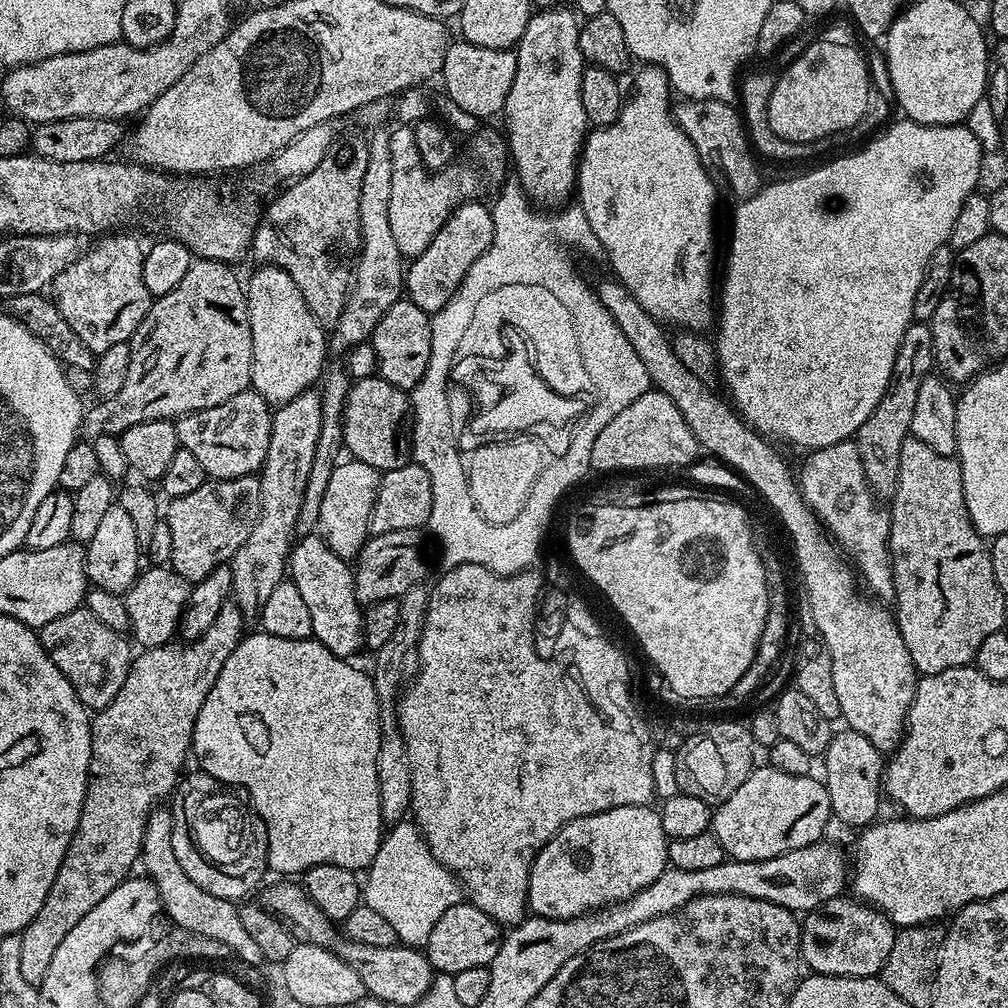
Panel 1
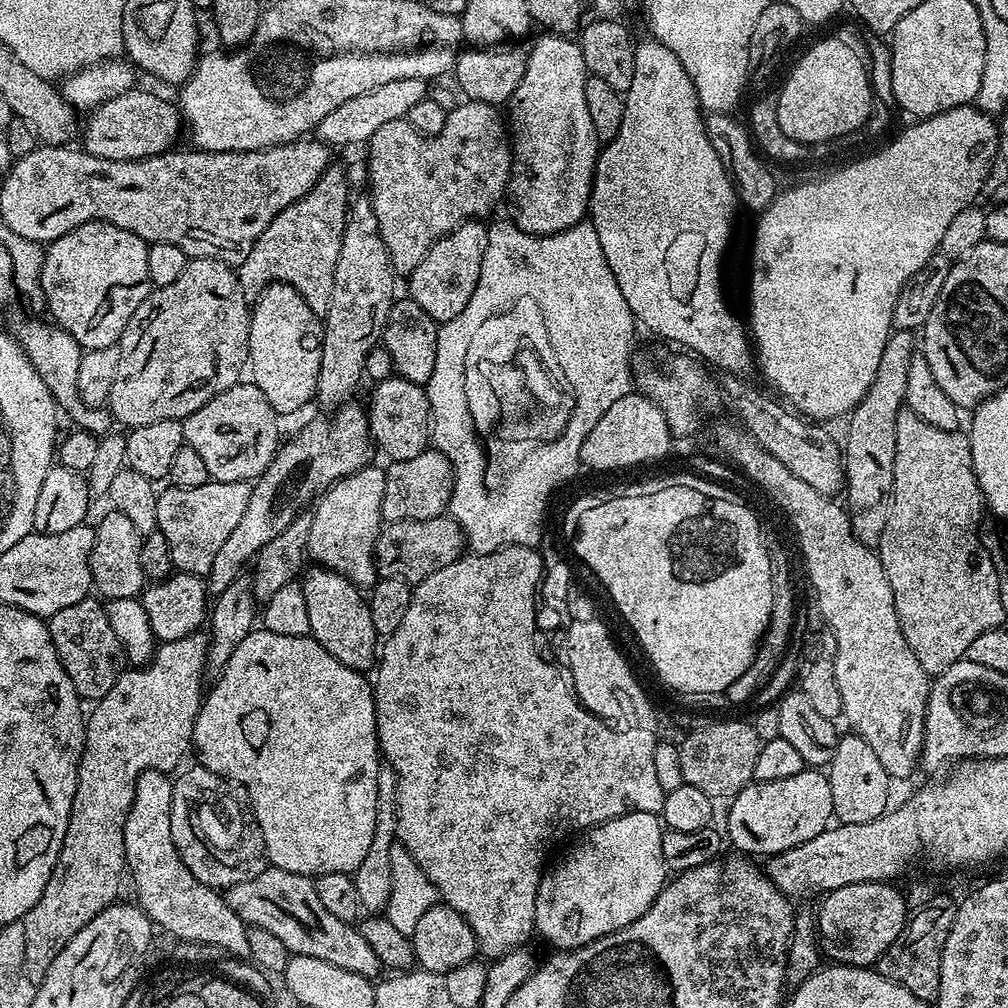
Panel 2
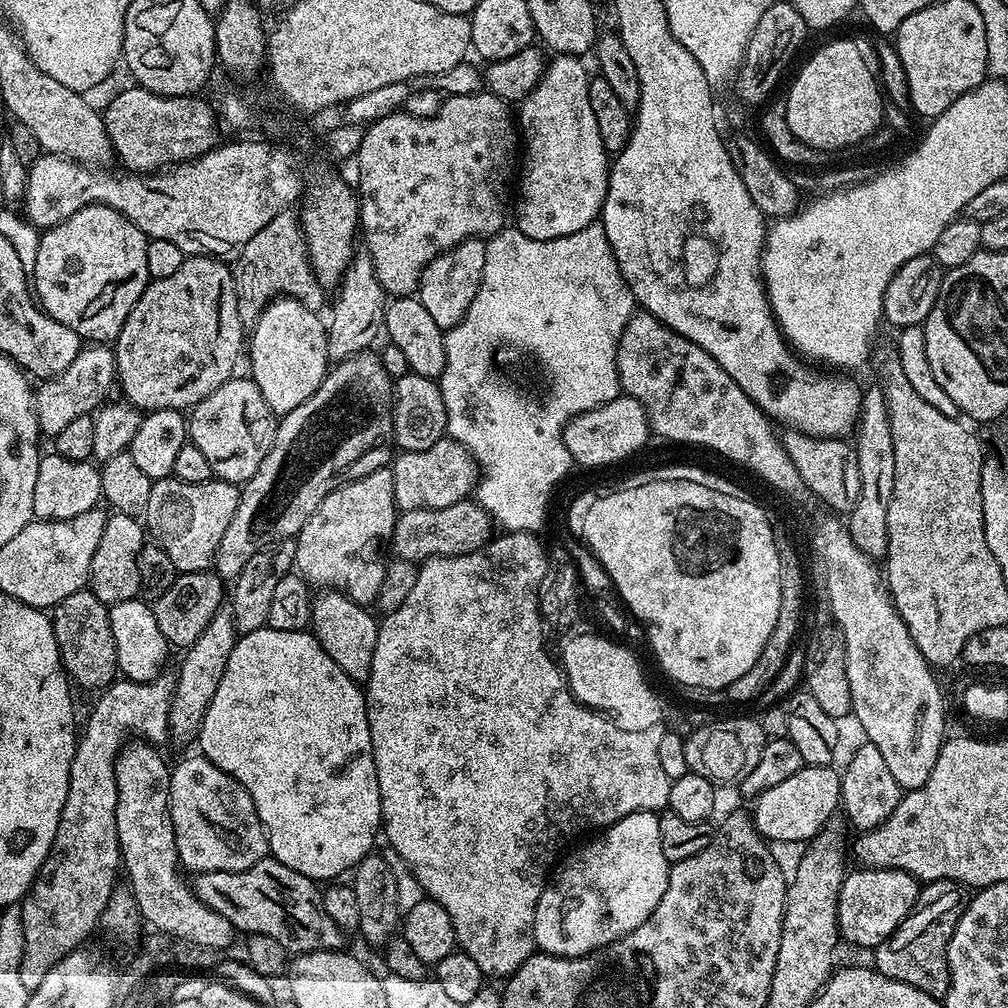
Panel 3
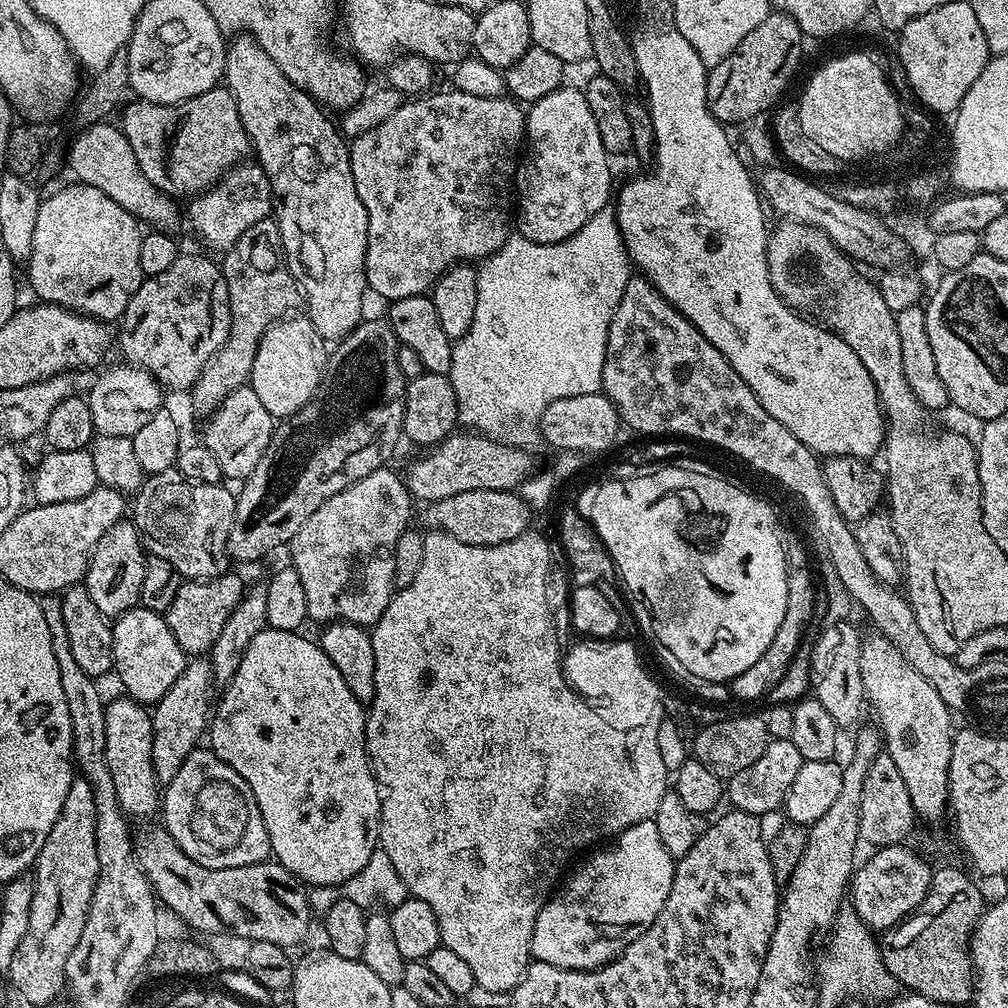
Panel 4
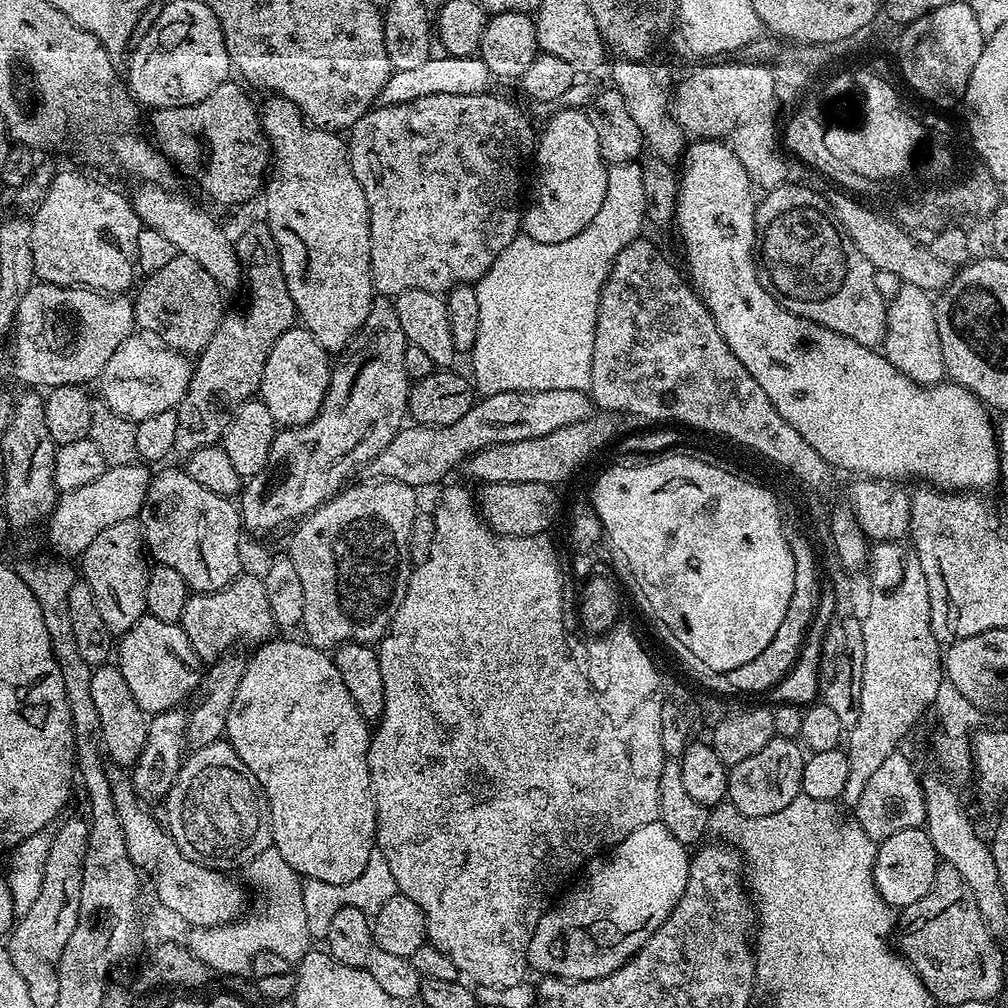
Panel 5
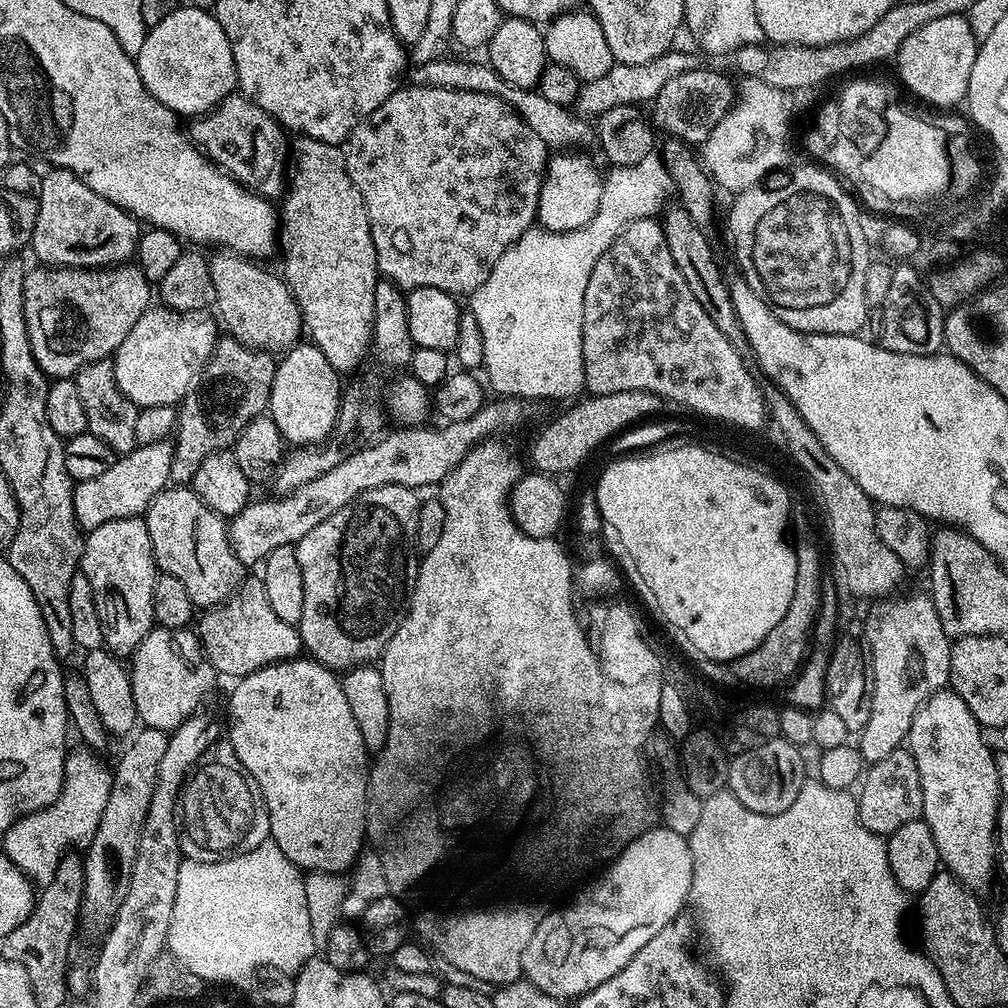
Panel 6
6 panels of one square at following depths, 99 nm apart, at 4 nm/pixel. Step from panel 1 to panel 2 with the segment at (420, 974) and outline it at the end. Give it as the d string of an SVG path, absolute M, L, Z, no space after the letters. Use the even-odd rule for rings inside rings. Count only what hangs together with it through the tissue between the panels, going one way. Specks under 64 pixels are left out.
M266 866L254 878L229 886L226 899L230 910L234 910L244 924L270 930L292 956L313 956L359 976L376 978L381 975L378 954L370 950L370 942L362 938L359 927L334 918L334 914L322 906L315 883L309 877Z

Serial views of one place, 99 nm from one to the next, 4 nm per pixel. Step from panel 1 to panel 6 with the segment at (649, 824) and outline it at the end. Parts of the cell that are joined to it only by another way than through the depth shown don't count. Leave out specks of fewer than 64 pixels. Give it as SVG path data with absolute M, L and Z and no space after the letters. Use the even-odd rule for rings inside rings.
M653 826L638 838L634 838L621 852L616 853L614 859L605 868L608 869L581 894L580 900L566 905L565 908L557 907L549 912L546 918L542 918L538 930L534 930L534 938L530 938L526 950L522 950L523 979L532 983L537 992L544 992L557 1002L575 1001L576 997L602 986L602 982L606 982L606 978L614 978L614 974L618 974L618 970L622 970L622 966L626 966L626 962L630 962L630 958L634 958L634 954L638 954L638 950L642 950L642 946L646 946L646 942L650 942L650 938L654 938L654 934L658 934L658 930L662 930L662 926L666 926L675 916L681 915L685 911L692 895L692 855L688 837L674 834L674 830L663 826Z

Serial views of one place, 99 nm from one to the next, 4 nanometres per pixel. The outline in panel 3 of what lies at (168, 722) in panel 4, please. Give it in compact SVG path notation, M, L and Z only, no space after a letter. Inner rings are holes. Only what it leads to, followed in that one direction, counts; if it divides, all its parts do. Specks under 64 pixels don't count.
M221 606L210 618L210 626L198 634L198 638L183 653L184 661L180 664L180 674L175 675L176 689L172 691L170 706L170 722L168 735L180 744L188 744L200 735L202 718L206 718L206 710L210 706L210 698L214 698L214 690L218 690L218 682L222 682L222 673L226 671L226 658L230 658L230 650L234 650L238 639L236 623L232 620L232 609Z

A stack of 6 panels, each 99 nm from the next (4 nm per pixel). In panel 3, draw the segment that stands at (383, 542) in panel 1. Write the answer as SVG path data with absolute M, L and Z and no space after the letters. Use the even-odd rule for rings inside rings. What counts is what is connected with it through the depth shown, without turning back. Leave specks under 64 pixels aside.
M469 498L454 502L454 506L442 506L442 510L410 510L400 512L392 531L390 548L401 560L423 562L435 556L466 555L479 550L493 539L494 521L488 511Z

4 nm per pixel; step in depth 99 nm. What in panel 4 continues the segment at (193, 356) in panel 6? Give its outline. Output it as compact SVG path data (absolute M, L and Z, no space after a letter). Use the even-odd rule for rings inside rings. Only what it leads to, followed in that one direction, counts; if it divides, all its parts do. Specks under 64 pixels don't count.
M120 362L117 368L108 368L96 381L92 384L92 389L86 392L86 399L90 406L90 414L94 418L94 426L97 433L101 436L127 436L131 438L134 434L138 434L138 430L142 430L142 426L146 422L150 422L150 418L154 418L156 412L161 411L166 395L165 389L158 381L152 379L146 372L141 372L135 366L129 366L127 363Z

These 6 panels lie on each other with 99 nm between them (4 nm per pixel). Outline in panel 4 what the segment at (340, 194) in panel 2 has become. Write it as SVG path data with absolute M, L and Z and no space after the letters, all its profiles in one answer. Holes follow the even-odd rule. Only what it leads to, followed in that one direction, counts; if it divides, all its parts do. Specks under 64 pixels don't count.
M275 219L254 222L254 226L250 226L250 230L246 230L246 234L242 234L242 238L223 253L222 271L230 298L230 334L190 390L193 410L201 412L204 418L218 410L220 403L234 390L249 383L254 354L258 354L260 340L271 324L285 319L304 303L300 284L284 260L284 247Z

